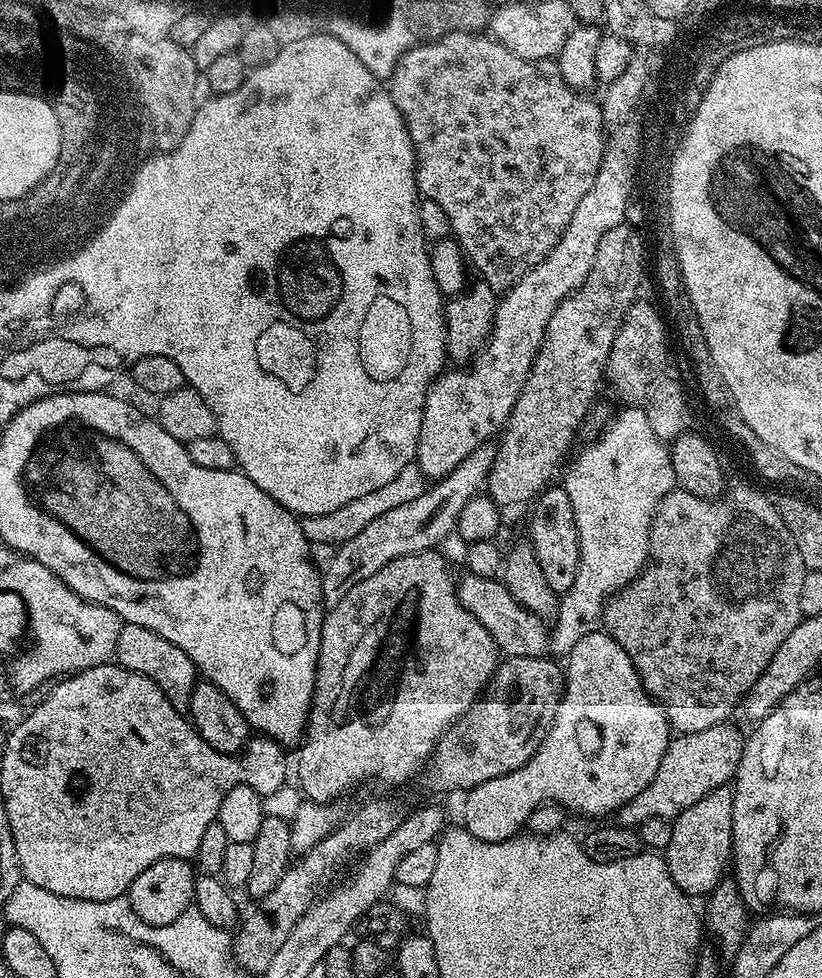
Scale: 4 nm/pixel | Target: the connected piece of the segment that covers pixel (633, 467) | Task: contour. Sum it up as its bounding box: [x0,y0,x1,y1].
[550,406,677,657]

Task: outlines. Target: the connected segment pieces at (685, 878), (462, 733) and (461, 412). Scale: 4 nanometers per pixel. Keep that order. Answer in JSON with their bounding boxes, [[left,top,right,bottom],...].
[[662,788,734,898],[418,655,565,792],[414,230,603,482]]

